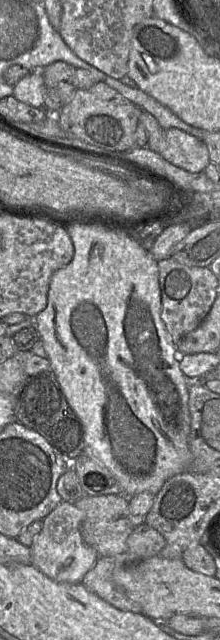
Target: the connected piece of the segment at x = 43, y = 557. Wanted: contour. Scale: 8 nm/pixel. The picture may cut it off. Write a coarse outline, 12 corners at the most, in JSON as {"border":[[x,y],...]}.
{"border":[[61,501],[29,547],[53,581],[80,583],[99,558],[82,513]]}

